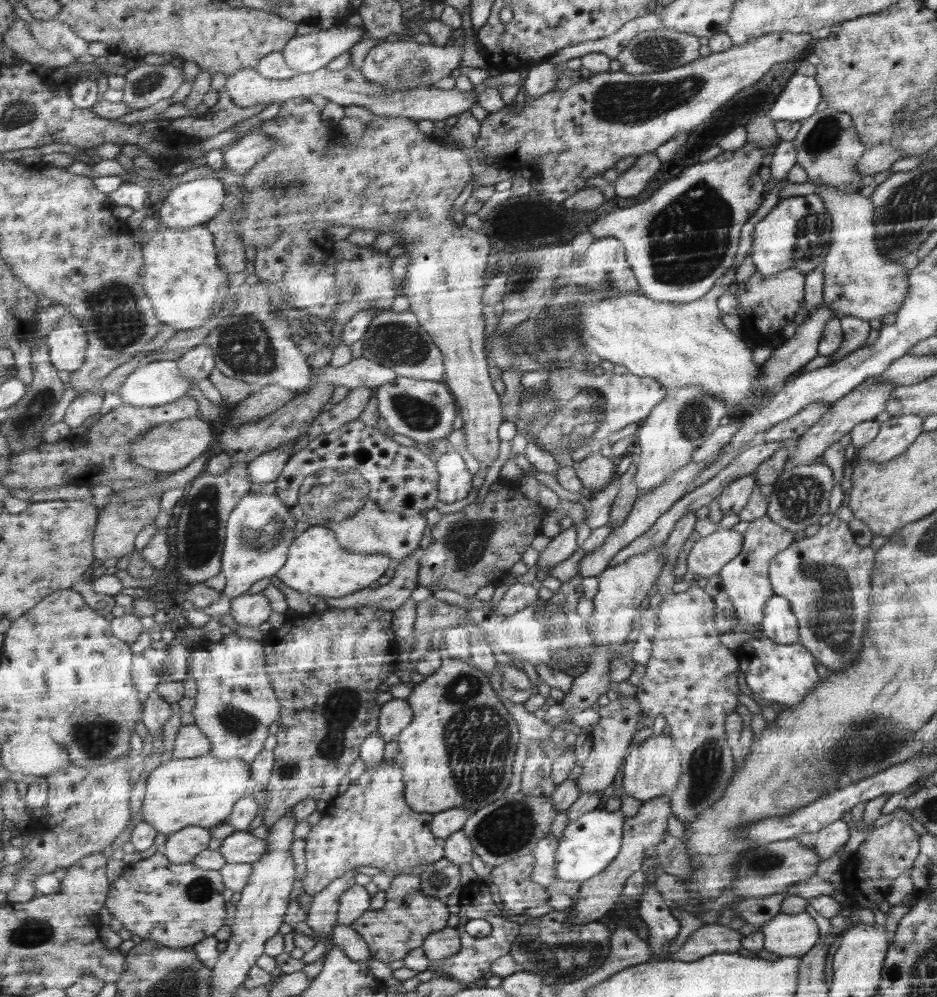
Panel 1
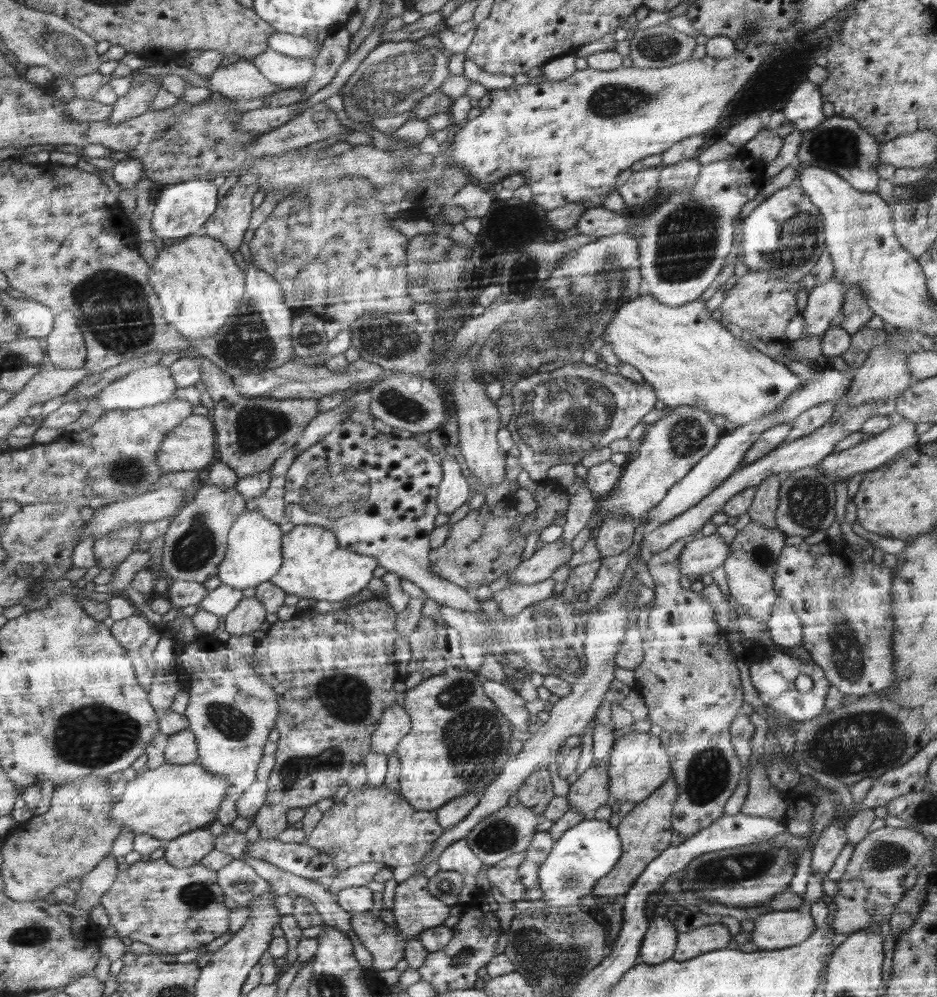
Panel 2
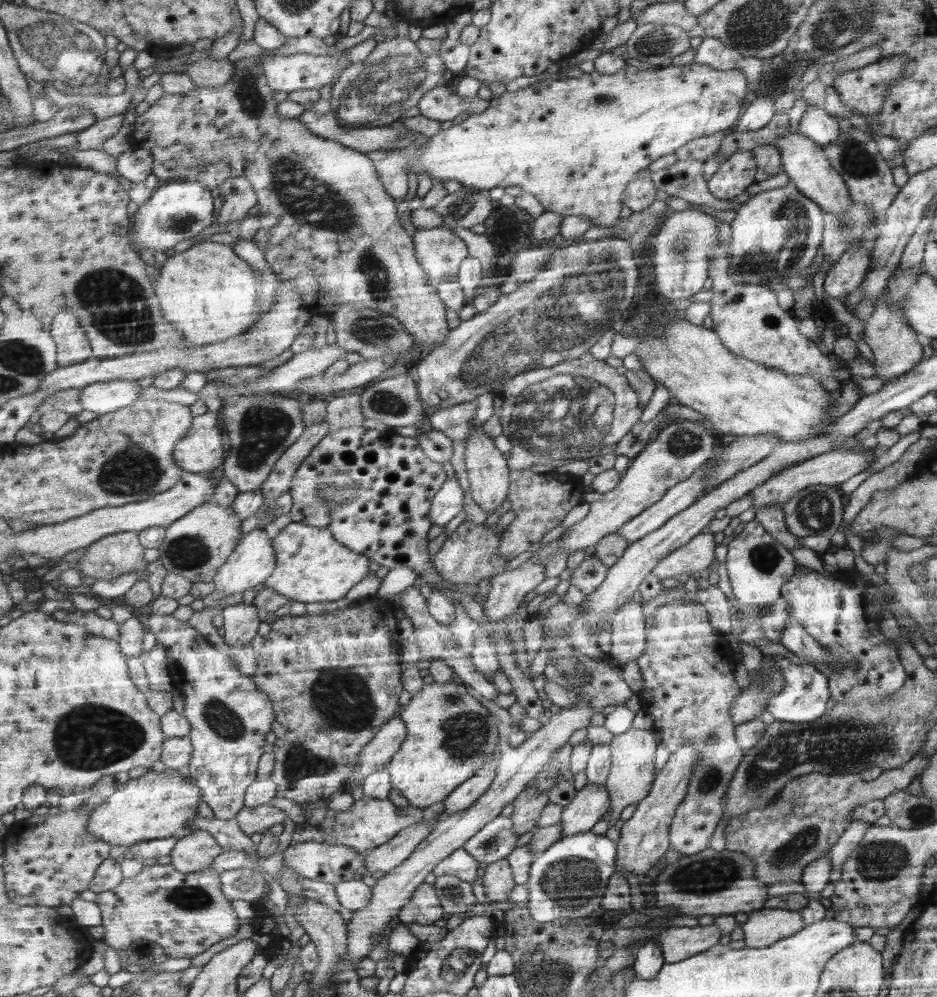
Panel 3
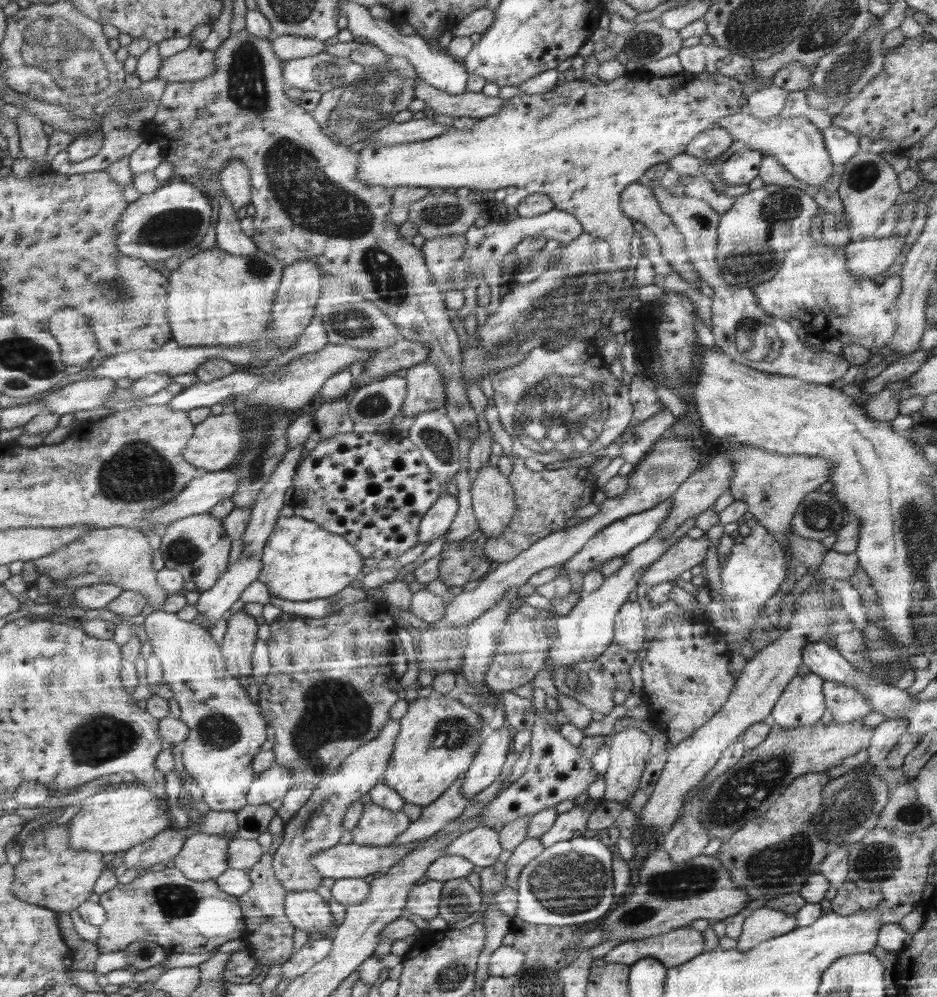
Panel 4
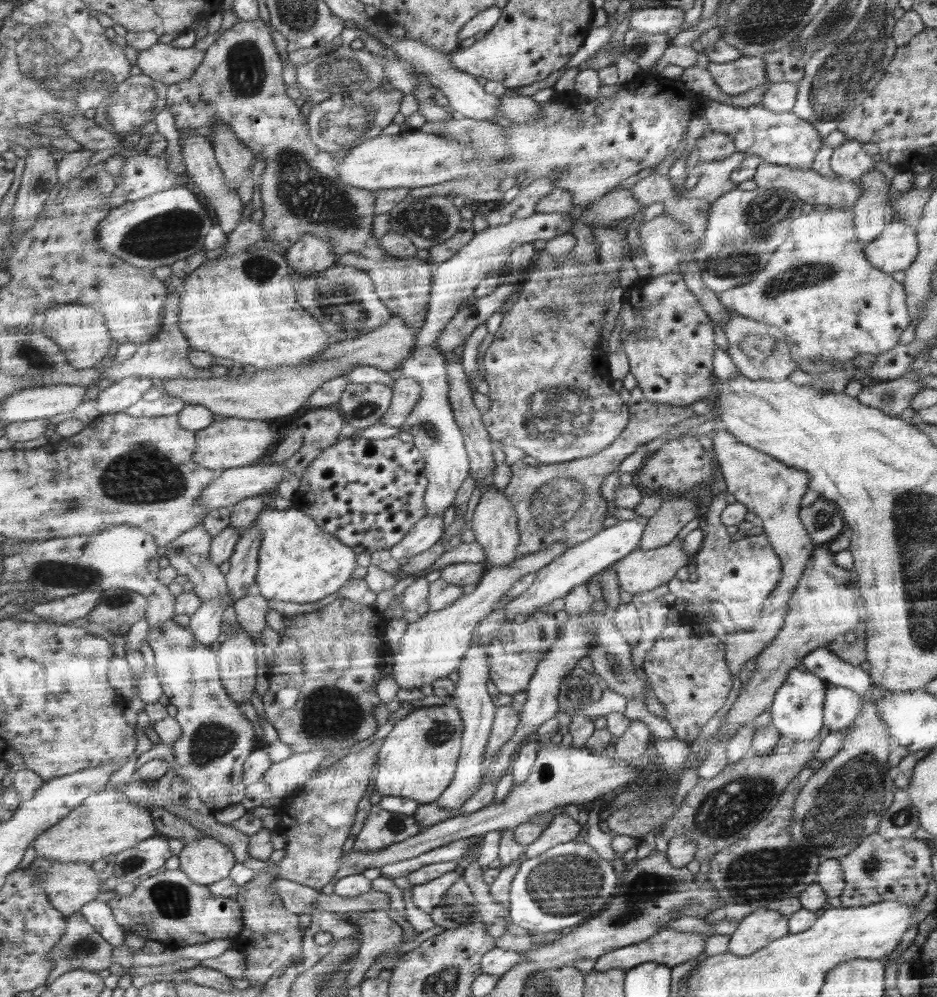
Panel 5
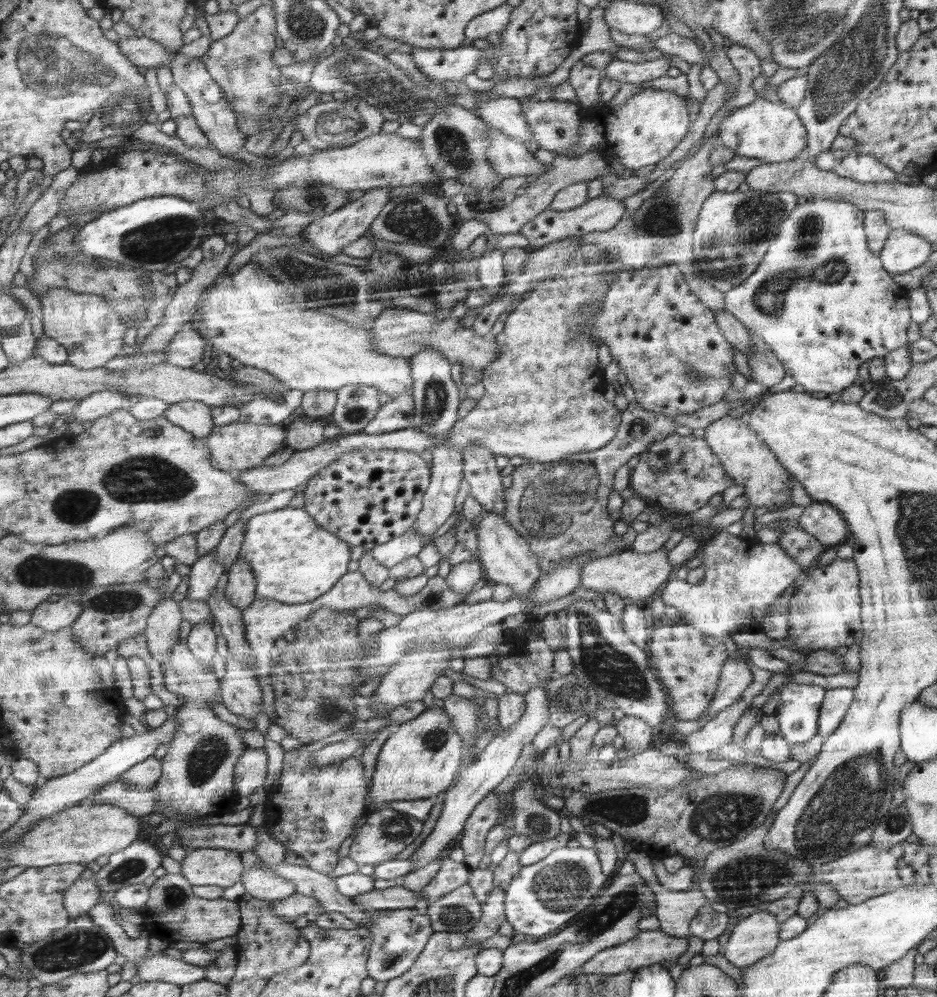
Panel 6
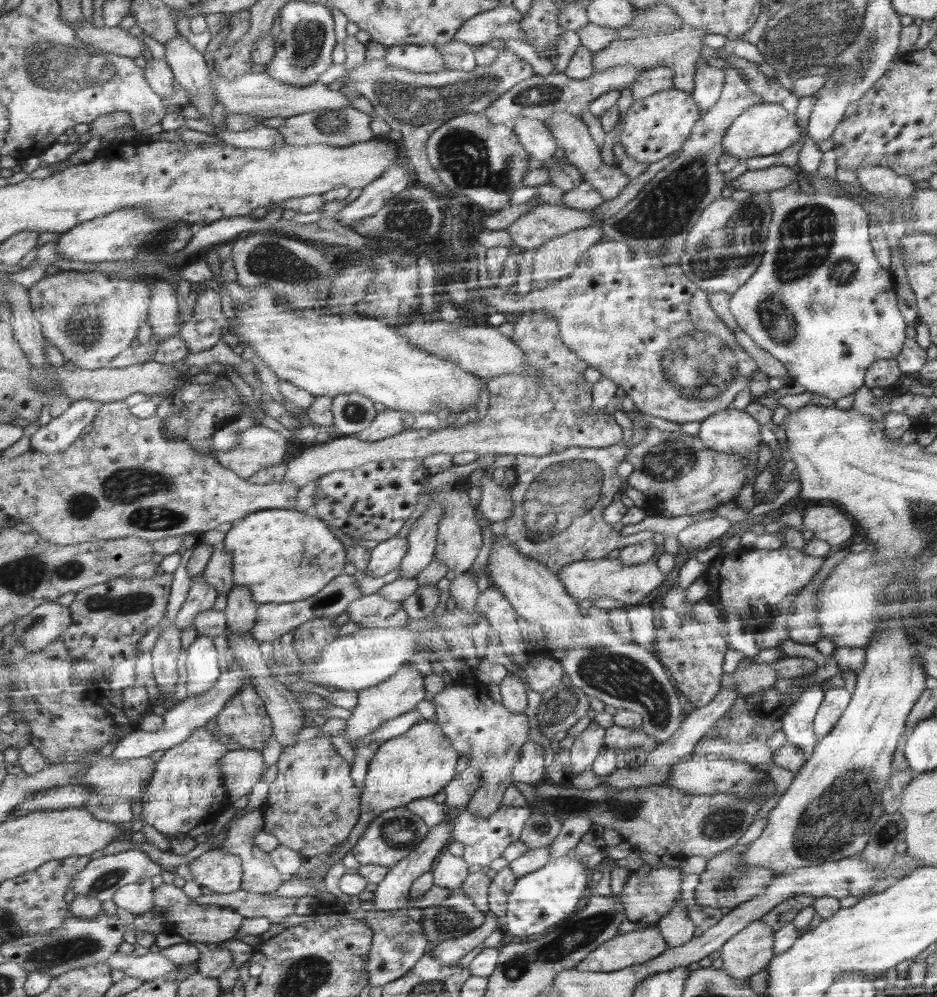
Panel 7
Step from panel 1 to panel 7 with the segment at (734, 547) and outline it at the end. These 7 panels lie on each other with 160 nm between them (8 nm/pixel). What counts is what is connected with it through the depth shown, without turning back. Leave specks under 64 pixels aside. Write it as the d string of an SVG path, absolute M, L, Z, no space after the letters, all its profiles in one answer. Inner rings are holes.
M616 557L581 560L567 564L563 570L556 573L566 585L566 590L569 590L570 594L573 594L574 598L578 598L580 602L610 598L623 602L627 608L639 605L640 600L648 596L648 592L652 592L656 586L662 584L664 574L658 570L656 562L650 559L640 564L625 565Z

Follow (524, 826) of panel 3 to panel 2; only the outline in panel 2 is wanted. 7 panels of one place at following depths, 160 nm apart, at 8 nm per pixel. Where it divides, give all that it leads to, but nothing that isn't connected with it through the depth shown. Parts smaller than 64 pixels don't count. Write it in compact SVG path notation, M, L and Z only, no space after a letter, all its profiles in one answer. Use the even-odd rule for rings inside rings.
M547 767L536 769L528 780L517 790L519 804L530 808L534 814L542 816L555 795L552 791L552 778Z

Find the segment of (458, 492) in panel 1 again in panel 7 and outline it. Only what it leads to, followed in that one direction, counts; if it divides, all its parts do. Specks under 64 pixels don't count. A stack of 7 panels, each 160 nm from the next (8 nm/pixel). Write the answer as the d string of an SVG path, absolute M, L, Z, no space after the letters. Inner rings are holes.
M397 536L371 545L371 557L366 574L374 577L384 576L395 568L399 568L407 550L409 550L407 538Z

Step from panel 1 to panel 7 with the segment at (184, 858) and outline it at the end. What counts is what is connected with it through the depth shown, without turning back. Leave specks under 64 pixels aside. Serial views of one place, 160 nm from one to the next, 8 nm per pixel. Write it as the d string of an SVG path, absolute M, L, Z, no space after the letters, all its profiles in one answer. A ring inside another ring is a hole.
M221 848L201 854L189 865L192 879L214 893L233 893L244 881L244 865L234 855Z

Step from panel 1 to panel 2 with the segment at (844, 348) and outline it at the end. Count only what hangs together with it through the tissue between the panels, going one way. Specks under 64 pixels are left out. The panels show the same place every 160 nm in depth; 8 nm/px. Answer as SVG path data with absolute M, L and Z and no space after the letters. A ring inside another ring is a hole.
M853 286L853 288L847 289L844 308L841 309L839 315L842 321L840 327L853 336L862 330L874 316L874 311L867 307L859 288Z

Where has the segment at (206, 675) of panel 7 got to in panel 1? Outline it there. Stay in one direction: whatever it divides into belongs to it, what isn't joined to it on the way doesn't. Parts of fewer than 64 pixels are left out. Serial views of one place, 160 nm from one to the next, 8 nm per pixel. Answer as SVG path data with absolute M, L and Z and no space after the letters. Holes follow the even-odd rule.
M246 493L236 503L227 520L221 554L221 571L227 580L223 594L230 599L240 597L250 588L250 584L274 576L281 570L288 560L290 546L301 534L295 529L296 522L294 514L278 495Z

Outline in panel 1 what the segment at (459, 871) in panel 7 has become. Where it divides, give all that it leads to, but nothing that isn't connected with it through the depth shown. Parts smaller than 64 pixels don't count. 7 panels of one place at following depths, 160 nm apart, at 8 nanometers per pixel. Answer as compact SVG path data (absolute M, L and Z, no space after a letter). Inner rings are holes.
M412 874L392 878L392 884L384 891L384 906L378 910L366 910L352 924L356 933L365 940L371 956L384 962L403 959L410 951L422 947L430 934L438 933L446 927L448 904L427 895L421 889L421 880Z

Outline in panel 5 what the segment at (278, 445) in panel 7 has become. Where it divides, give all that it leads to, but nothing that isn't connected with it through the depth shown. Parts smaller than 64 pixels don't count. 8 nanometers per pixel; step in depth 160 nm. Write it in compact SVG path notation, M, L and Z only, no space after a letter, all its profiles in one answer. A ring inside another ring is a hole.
M225 417L196 431L195 434L198 434L198 450L194 450L194 463L220 472L251 464L258 456L262 456L264 450L274 442L266 420Z

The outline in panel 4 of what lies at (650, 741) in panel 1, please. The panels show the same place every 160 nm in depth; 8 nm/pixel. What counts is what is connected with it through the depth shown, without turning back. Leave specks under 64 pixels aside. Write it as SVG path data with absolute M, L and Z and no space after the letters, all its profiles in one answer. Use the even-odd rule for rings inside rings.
M640 725L628 727L612 734L608 747L610 762L604 776L604 800L626 804L638 790L650 750L650 738Z

